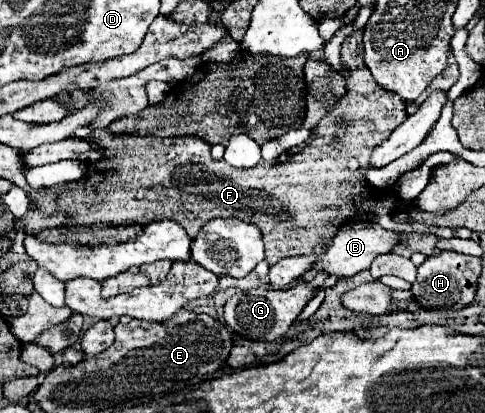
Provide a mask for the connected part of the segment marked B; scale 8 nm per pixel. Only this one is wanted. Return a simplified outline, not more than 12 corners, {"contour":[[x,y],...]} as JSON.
{"contour":[[379,224],[343,226],[315,270],[337,278],[369,270],[401,234]]}

